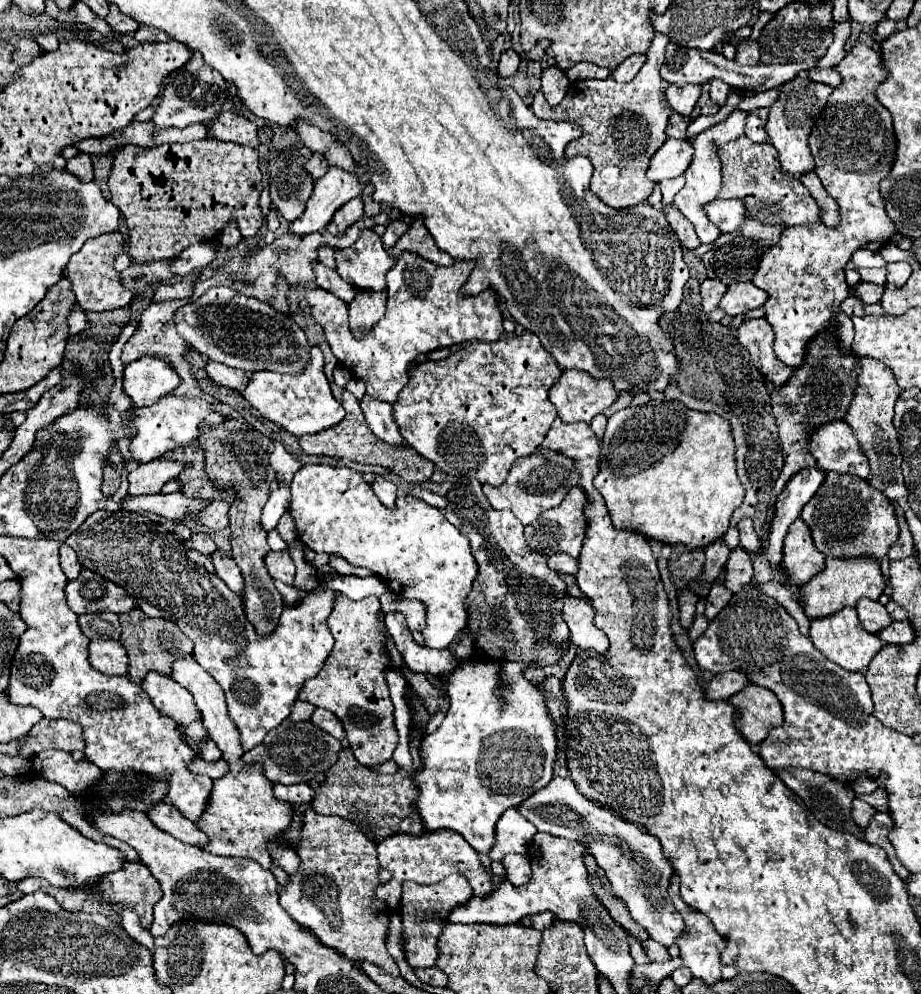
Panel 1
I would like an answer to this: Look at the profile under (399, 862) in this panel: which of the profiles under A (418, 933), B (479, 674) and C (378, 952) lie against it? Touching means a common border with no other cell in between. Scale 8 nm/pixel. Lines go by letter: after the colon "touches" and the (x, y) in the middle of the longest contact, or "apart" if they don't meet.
A: touches (434, 883)
B: touches (457, 833)
C: touches (381, 900)

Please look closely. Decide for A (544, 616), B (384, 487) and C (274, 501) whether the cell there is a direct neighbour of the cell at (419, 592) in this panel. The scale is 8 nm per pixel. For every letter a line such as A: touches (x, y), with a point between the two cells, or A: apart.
A: touches (470, 549)
B: touches (380, 501)
C: touches (290, 497)

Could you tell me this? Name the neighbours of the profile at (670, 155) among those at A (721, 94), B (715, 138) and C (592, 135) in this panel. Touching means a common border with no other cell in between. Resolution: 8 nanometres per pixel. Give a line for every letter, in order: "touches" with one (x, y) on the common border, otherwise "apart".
A: apart
B: touches (692, 157)
C: touches (649, 162)

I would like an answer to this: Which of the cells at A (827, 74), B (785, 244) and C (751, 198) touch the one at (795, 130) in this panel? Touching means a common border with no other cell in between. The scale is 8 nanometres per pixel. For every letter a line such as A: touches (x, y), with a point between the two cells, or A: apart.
A: touches (821, 82)
B: touches (811, 128)
C: touches (778, 161)

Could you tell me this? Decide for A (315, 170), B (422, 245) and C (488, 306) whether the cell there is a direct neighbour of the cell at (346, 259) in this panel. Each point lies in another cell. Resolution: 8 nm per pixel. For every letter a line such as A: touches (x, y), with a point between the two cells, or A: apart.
A: apart
B: touches (390, 255)
C: touches (386, 275)

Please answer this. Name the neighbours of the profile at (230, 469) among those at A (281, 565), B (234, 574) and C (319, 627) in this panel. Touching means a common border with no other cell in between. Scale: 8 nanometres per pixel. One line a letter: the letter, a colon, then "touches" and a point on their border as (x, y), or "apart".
A: touches (265, 565)
B: touches (241, 575)
C: touches (253, 626)

